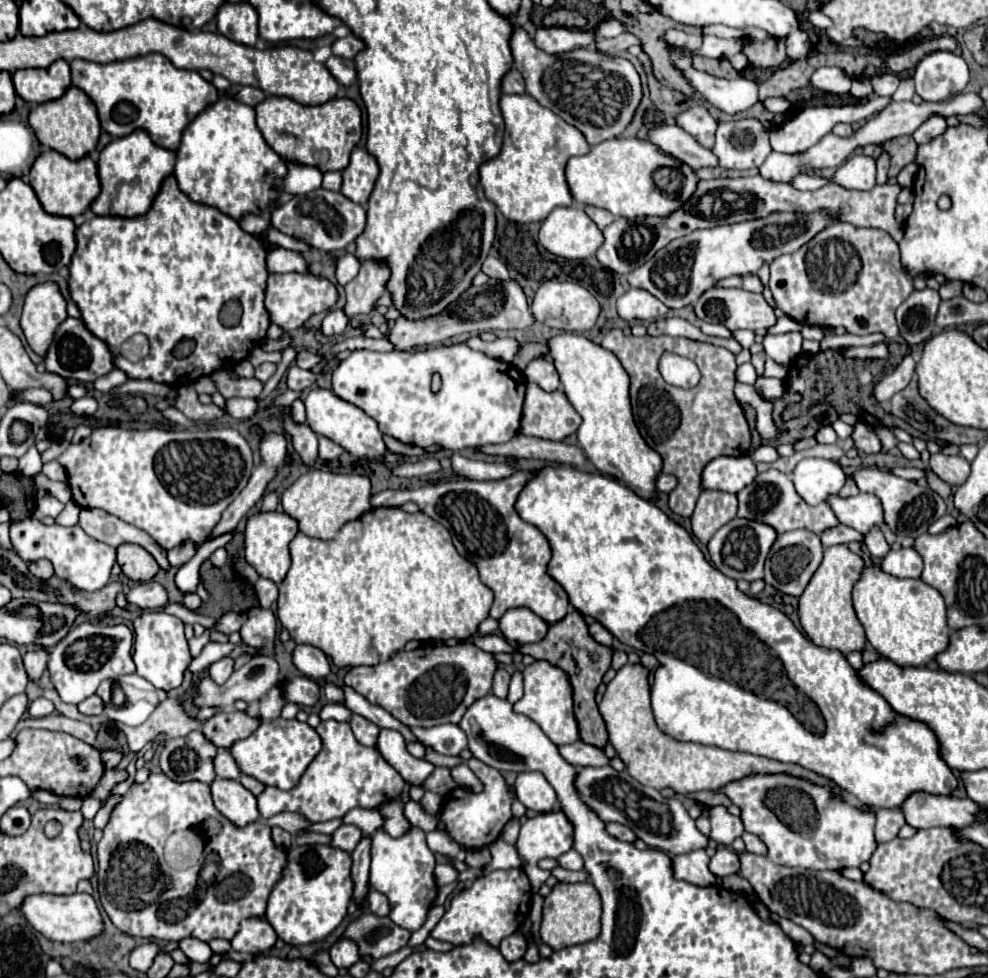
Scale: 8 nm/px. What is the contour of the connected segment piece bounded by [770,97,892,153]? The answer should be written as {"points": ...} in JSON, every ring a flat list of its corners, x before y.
{"points":[[872,97,872,99,868,99,864,103,858,103,858,105,842,105,842,107,822,105,822,107,808,107,804,111,800,111,798,115,794,115,792,119,788,119,782,127,778,127,778,129,774,129,770,133,772,149,778,151,778,153,802,153,802,151,814,147,822,137,826,137,836,123,864,121,870,115,882,111,882,107,886,107,886,103,890,103,890,101,892,101,890,97]]}

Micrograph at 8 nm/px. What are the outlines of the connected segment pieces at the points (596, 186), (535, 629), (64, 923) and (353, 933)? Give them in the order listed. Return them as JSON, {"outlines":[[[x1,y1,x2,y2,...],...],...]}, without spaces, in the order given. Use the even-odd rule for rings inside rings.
{"outlines":[[[616,137,590,147,590,151,582,157,570,157,566,165,566,183,576,203,608,209,616,217,634,219,642,215,668,215,670,211,682,207,686,199,664,193,656,185,654,171,660,167,680,169,682,163,646,139]],[[526,607,508,609,500,619,500,633,510,643,524,645,524,643,542,641,546,631,548,631,548,623]],[[74,893,74,895,28,895,18,913,26,919,26,923,44,935,50,941,74,943,74,941,88,941,102,933,102,917,96,907,96,901,88,893]],[[362,913,344,931,344,937,358,943,360,955,370,955,372,959,388,957,390,953,406,947,410,935,410,931,394,925,390,917,376,917,372,913]]]}

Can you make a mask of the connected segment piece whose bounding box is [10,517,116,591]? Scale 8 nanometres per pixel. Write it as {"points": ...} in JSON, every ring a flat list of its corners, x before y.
{"points":[[28,517,24,521,12,523,10,527,10,539,14,543,16,553,24,561,38,561,48,559,54,565,54,573,60,579,66,579,70,585,82,589,82,591,98,591,102,589,110,579,110,569,116,563,116,549,96,541,94,537,86,535,82,527,62,527,62,525,42,525,36,517]]}

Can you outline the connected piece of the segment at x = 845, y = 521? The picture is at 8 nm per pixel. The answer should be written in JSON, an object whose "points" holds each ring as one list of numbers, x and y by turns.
{"points":[[858,493,856,497,850,499,840,499,834,495,828,499,828,503,842,525,860,531,862,535,866,535,872,527,884,529,884,511,876,495]]}

